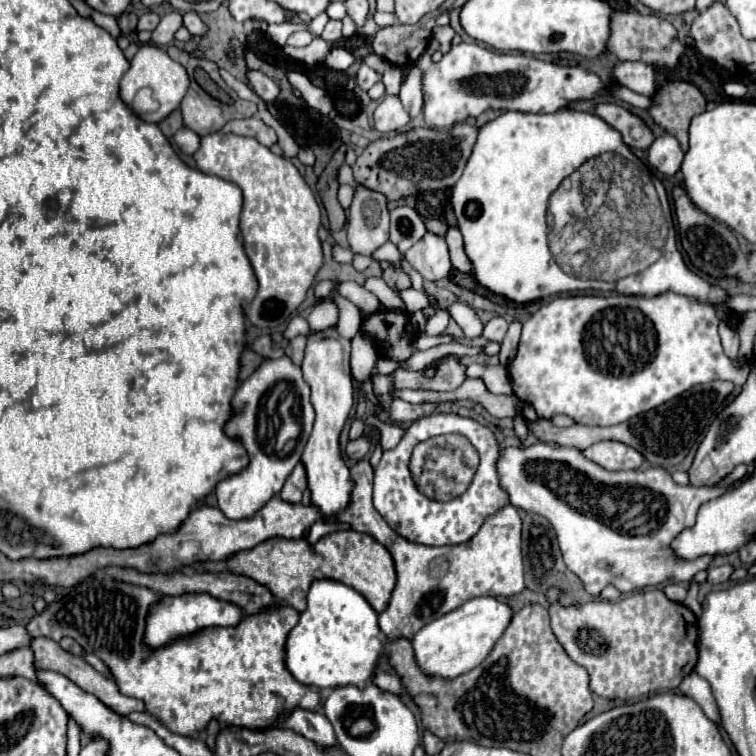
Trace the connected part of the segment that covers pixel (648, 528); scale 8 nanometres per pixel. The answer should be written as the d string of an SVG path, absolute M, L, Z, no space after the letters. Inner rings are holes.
M543 441L529 447L505 447L499 451L497 459L499 485L507 493L509 503L517 509L539 513L553 525L567 567L583 581L585 589L591 595L599 595L607 583L613 583L621 593L627 593L643 587L655 587L667 579L691 581L695 573L707 569L713 559L697 559L697 563L673 563L673 559L665 555L665 543L669 543L669 539L673 539L673 535L677 535L681 527L689 527L689 523L693 523L693 515L697 515L697 507L701 503L723 495L727 489L737 488L753 469L754 462L748 465L746 475L733 485L709 489L681 487L673 483L671 475L661 467L637 471L607 471L589 461L581 449L551 445Z

